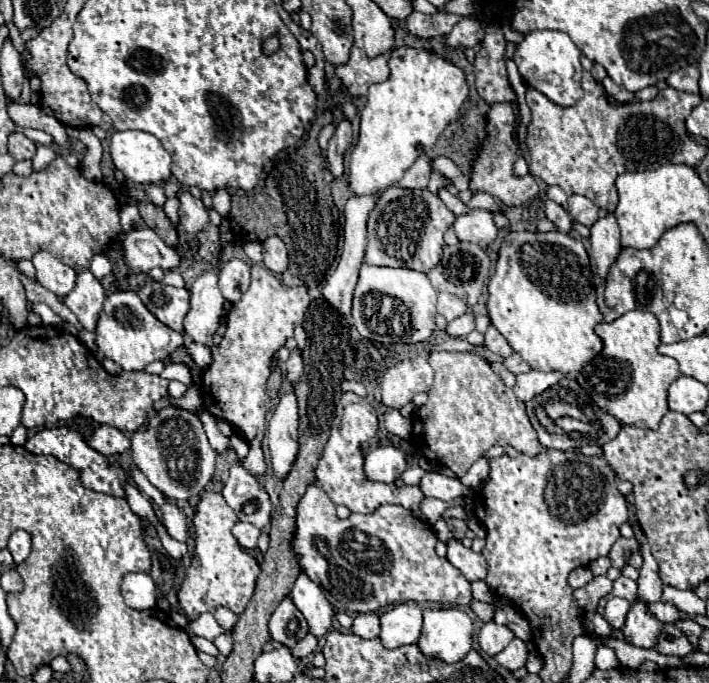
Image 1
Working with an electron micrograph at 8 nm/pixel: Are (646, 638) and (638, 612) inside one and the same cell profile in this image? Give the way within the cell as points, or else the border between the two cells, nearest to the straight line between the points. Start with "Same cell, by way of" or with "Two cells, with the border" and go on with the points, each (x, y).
Same cell, by way of (643, 635)

